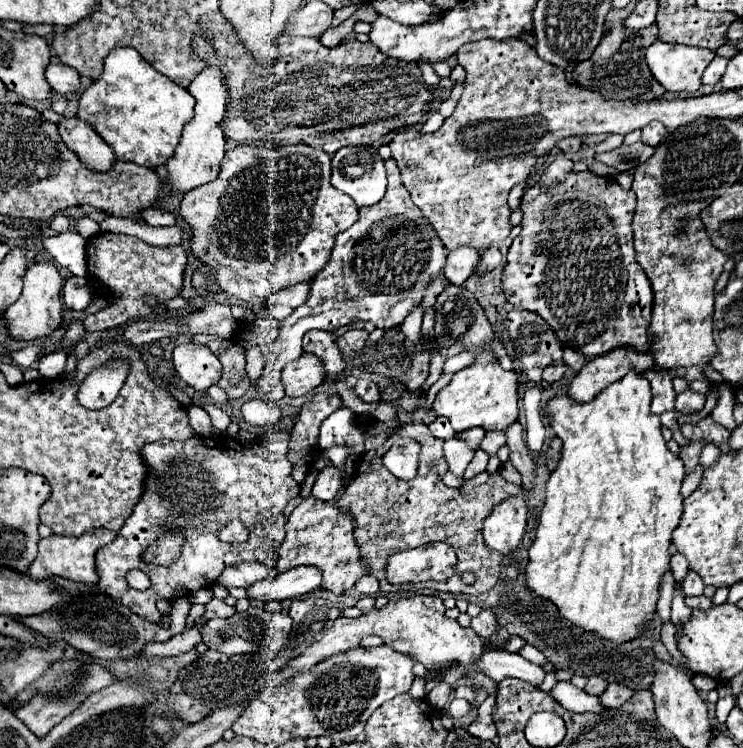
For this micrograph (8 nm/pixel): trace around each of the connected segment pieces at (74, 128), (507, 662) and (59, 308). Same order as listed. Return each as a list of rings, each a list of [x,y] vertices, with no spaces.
[[[61,118],[59,134],[65,146],[75,152],[85,164],[85,168],[93,168],[97,172],[109,172],[115,164],[115,152],[85,124],[81,118]]]
[[[487,650],[477,660],[475,670],[481,670],[495,684],[499,684],[503,678],[519,678],[531,682],[533,686],[539,686],[545,678],[545,670],[541,666],[531,664],[523,656],[507,650]]]
[[[39,262],[31,266],[25,274],[25,286],[21,298],[9,306],[5,312],[5,322],[7,322],[7,332],[13,340],[23,340],[23,342],[33,342],[45,336],[51,336],[57,328],[63,326],[63,302],[61,302],[61,288],[63,280],[53,264]]]

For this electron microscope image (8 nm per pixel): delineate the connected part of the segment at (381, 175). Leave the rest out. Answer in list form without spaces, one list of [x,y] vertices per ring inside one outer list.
[[[347,146],[347,148],[341,148],[341,152],[335,152],[331,184],[337,190],[349,194],[357,206],[377,204],[383,198],[385,186],[387,186],[385,164],[383,164],[383,158],[379,156],[377,148],[375,146]]]

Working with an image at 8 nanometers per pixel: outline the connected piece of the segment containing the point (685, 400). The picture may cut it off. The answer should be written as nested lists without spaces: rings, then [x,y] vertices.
[[[685,390],[685,392],[677,394],[675,410],[691,414],[695,410],[701,410],[703,406],[705,406],[705,394],[699,394],[699,392],[693,392],[693,390]]]

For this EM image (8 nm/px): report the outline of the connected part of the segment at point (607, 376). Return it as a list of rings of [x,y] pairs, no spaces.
[[[617,348],[605,356],[589,360],[569,386],[569,396],[577,402],[589,402],[599,396],[607,384],[621,380],[629,372],[643,372],[653,368],[653,356],[629,348]]]

